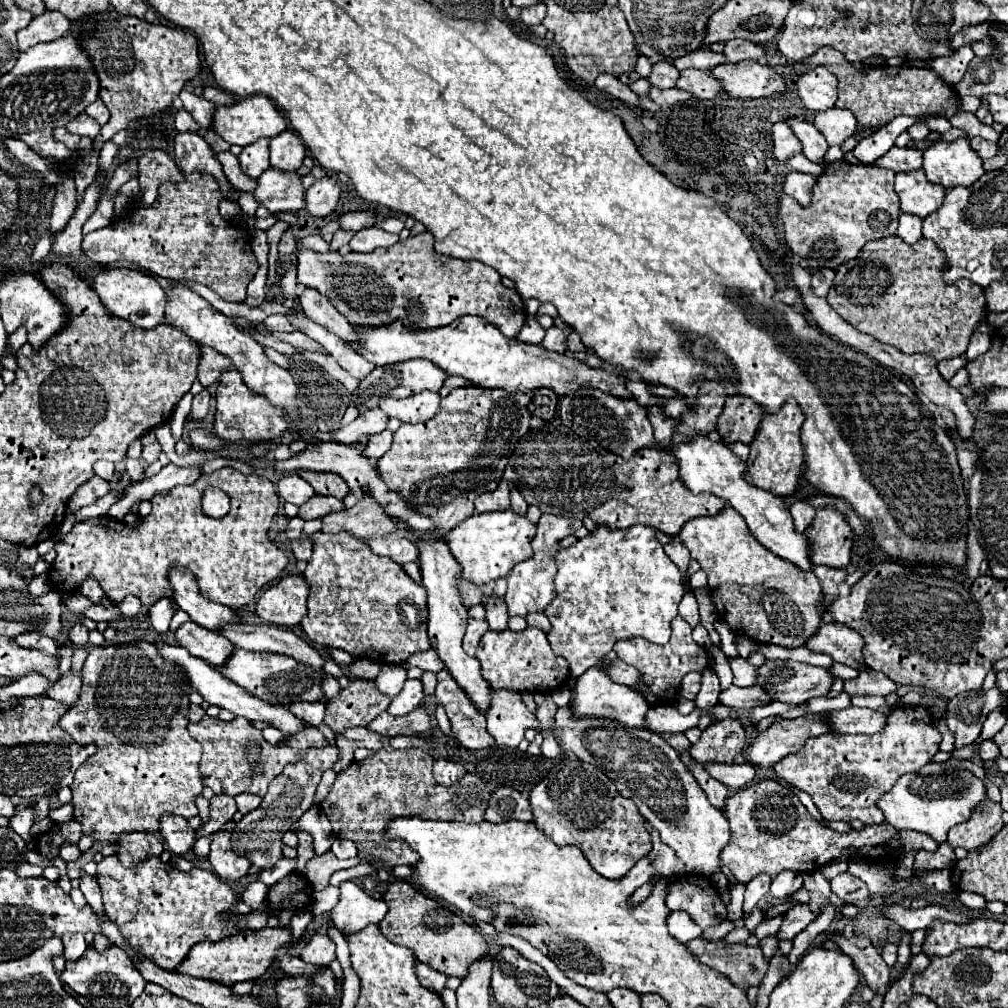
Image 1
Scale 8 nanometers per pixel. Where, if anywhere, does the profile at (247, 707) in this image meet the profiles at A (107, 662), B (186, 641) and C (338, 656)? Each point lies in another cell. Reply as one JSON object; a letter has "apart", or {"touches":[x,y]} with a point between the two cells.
{"A":{"touches":[173,663]},"B":{"touches":[197,656]},"C":"apart"}

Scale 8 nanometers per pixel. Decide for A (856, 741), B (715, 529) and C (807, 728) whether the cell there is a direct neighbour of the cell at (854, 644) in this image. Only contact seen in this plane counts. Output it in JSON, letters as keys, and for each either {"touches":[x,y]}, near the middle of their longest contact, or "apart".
{"A":"apart","B":{"touches":[812,635]},"C":"apart"}

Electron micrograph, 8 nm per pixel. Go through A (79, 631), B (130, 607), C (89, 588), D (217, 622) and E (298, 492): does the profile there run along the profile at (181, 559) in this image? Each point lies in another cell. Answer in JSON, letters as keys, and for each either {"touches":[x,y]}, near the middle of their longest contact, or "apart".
{"A":"apart","B":{"touches":[133,595]},"C":{"touches":[96,582]},"D":{"touches":[196,584]},"E":{"touches":[276,490]}}

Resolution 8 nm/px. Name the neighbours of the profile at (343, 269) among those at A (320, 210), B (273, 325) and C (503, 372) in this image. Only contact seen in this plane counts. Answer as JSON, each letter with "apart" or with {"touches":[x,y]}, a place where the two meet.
{"A":"apart","B":"apart","C":{"touches":[438,327]}}

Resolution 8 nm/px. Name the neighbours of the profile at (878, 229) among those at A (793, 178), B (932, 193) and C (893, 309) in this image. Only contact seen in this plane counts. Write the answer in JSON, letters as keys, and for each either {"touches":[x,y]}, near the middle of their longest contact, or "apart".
{"A":{"touches":[798,201]},"B":{"touches":[896,193]},"C":{"touches":[863,246]}}

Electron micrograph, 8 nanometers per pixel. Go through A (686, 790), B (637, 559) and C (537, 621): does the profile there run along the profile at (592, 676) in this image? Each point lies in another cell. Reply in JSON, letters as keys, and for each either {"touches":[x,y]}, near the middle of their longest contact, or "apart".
{"A":{"touches":[610,720]},"B":{"touches":[586,670]},"C":"apart"}

